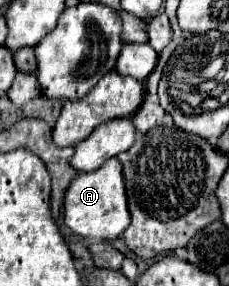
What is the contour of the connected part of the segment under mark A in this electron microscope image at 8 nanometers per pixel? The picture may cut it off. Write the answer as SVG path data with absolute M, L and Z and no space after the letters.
M118 158L106 160L94 172L80 172L64 192L64 222L66 226L84 236L96 240L114 240L118 238L130 224L130 212L126 202L122 166Z

